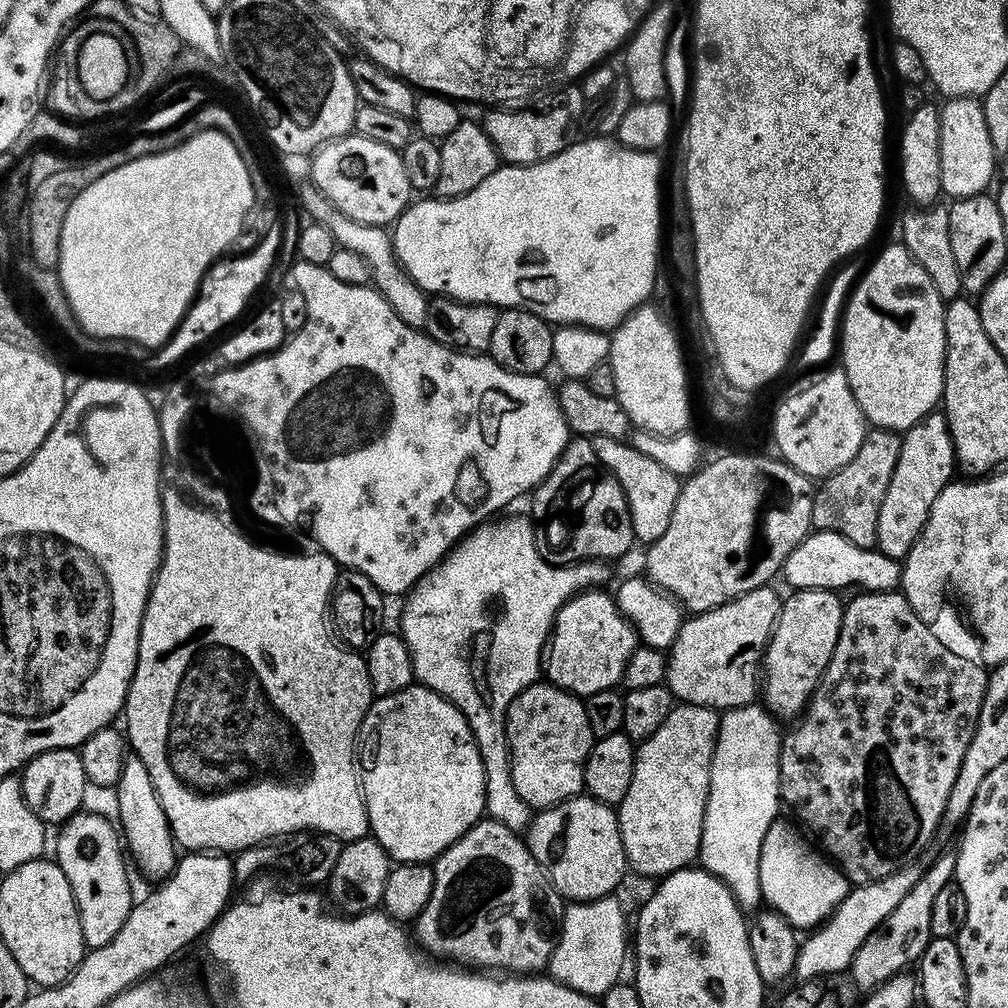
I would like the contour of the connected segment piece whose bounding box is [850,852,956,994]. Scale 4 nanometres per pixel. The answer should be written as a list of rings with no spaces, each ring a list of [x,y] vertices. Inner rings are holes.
[[[949,852],[949,854],[940,855],[929,866],[928,870],[925,869],[921,873],[919,880],[917,880],[910,892],[902,898],[900,904],[894,908],[881,928],[867,936],[850,965],[852,980],[858,989],[864,991],[864,994],[875,991],[876,988],[889,981],[892,977],[901,975],[904,971],[907,971],[909,969],[907,968],[908,966],[912,965],[913,967],[916,963],[919,963],[927,946],[929,946],[933,939],[932,926],[930,924],[930,912],[933,909],[933,904],[937,900],[937,896],[941,893],[941,890],[949,887],[949,884],[955,879],[955,872],[955,853]]]

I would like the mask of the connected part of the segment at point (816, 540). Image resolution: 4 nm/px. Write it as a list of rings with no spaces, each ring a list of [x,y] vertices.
[[[813,531],[791,554],[784,559],[782,576],[796,590],[805,588],[831,588],[841,590],[851,584],[861,584],[861,589],[870,592],[887,592],[900,583],[902,568],[897,561],[879,550],[859,548],[836,532]]]

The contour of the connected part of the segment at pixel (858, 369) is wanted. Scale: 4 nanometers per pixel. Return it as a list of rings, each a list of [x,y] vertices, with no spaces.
[[[899,243],[892,244],[876,261],[873,262],[872,268],[876,272],[868,272],[864,277],[859,277],[860,284],[864,287],[864,292],[860,288],[856,288],[852,292],[852,301],[847,301],[846,307],[842,312],[842,335],[839,337],[838,344],[841,349],[848,348],[848,364],[844,368],[846,378],[850,382],[850,390],[854,394],[854,398],[858,402],[860,409],[864,411],[864,419],[869,425],[878,428],[889,428],[891,432],[905,433],[910,426],[914,426],[914,422],[918,422],[928,412],[933,411],[941,403],[944,394],[944,351],[946,350],[946,330],[944,329],[944,310],[945,301],[940,299],[936,289],[928,286],[919,288],[921,284],[927,281],[928,275],[926,270],[922,270],[922,266],[918,266],[918,262],[908,253]]]

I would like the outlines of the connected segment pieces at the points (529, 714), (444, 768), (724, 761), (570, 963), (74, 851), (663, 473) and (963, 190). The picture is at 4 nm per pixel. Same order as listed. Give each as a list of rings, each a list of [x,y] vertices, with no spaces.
[[[537,682],[531,684],[529,688],[523,688],[510,702],[508,716],[504,720],[508,735],[508,755],[512,762],[514,790],[518,790],[518,798],[522,798],[522,802],[526,802],[533,810],[553,808],[563,800],[570,800],[585,791],[584,763],[588,761],[594,743],[592,727],[584,712],[583,703],[571,693],[543,684],[545,683]]]
[[[409,686],[400,692],[392,692],[389,696],[373,699],[371,711],[373,713],[380,712],[380,717],[376,720],[376,753],[372,756],[372,765],[369,766],[368,773],[365,776],[363,773],[362,776],[362,795],[368,810],[370,835],[388,851],[389,857],[393,861],[401,864],[428,864],[435,861],[437,856],[441,856],[451,844],[458,842],[458,838],[462,838],[462,834],[466,834],[466,830],[473,828],[485,815],[484,791],[486,790],[486,778],[484,777],[484,767],[482,766],[482,758],[476,745],[476,739],[464,715],[449,700],[423,686]]]
[[[756,707],[747,709],[748,716],[740,710],[727,713],[726,732],[728,728],[728,740],[736,744],[736,752],[728,752],[724,738],[716,741],[698,857],[699,867],[724,883],[744,910],[761,903],[758,866],[762,842],[770,826],[777,823],[776,811],[782,808],[780,766],[774,762],[774,748],[772,752],[777,721],[771,712]]]
[[[609,894],[598,900],[567,905],[560,940],[558,936],[547,966],[553,980],[593,998],[603,998],[618,983],[624,968],[624,947],[629,947],[630,940],[627,935],[624,937],[624,912],[616,898]]]
[[[81,810],[59,825],[56,836],[56,860],[60,863],[63,883],[72,892],[72,902],[80,917],[82,938],[88,948],[106,946],[130,914],[134,903],[128,872],[124,869],[125,853],[117,825],[96,812]]]
[[[605,436],[591,437],[591,441],[597,461],[616,477],[626,494],[626,502],[630,506],[630,522],[634,526],[637,541],[647,546],[662,538],[662,534],[666,534],[666,526],[670,526],[670,514],[674,514],[674,502],[678,502],[681,477],[666,470],[666,466],[658,466],[654,458],[646,458],[646,454],[632,447],[631,443],[611,440]]]
[[[954,96],[945,99],[943,103],[939,105],[938,130],[938,166],[942,169],[941,193],[952,200],[987,193],[993,187],[992,175],[996,172],[998,153],[986,126],[983,103],[974,96]]]

